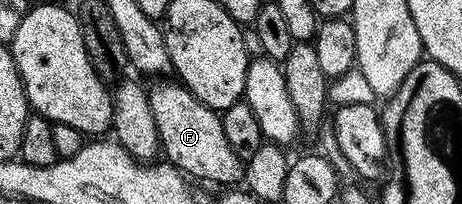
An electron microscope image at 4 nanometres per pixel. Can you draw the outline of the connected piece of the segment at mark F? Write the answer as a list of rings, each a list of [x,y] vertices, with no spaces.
[[[167,81],[152,82],[155,84],[150,84],[147,96],[149,97],[149,105],[153,105],[153,121],[157,121],[157,133],[166,162],[179,168],[184,175],[192,180],[204,179],[207,183],[227,183],[223,185],[238,184],[241,179],[241,160],[237,153],[233,153],[229,141],[225,141],[225,129],[221,129],[221,121],[219,120],[220,112],[204,105],[192,91],[187,90],[178,82],[163,82]]]

